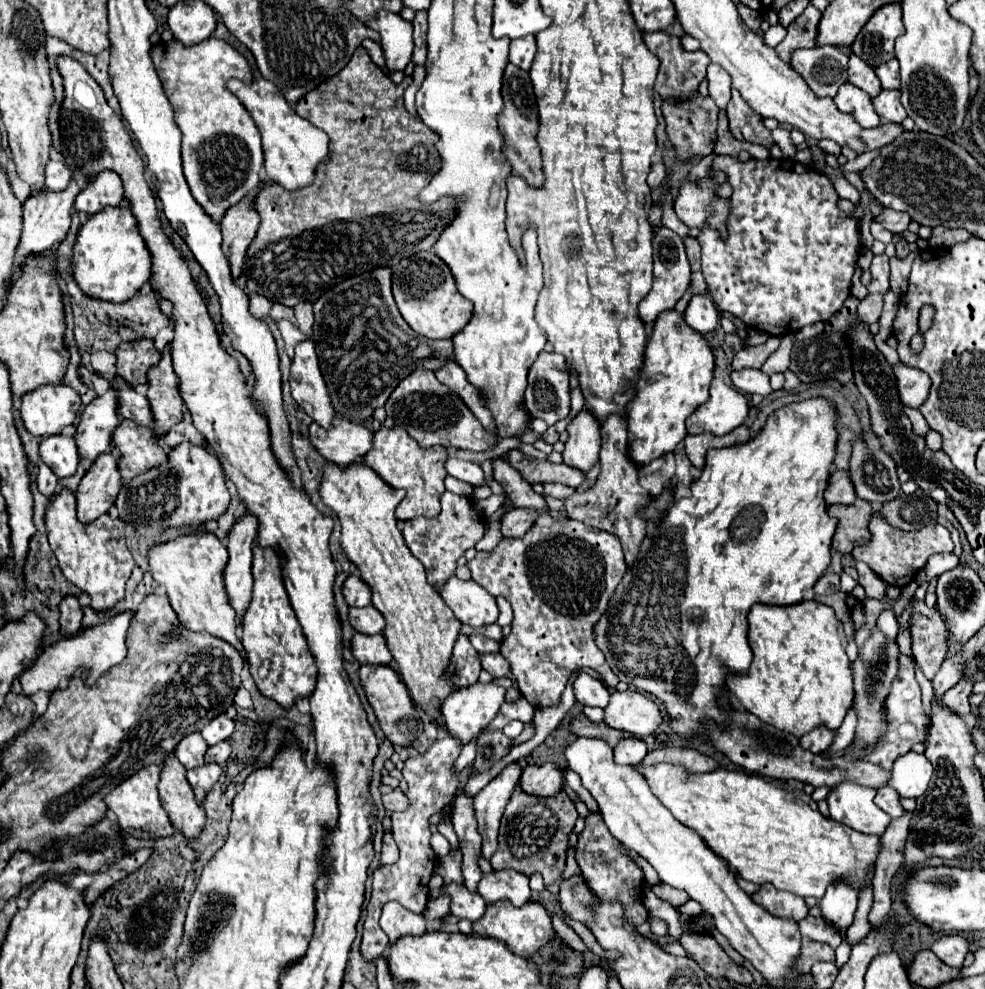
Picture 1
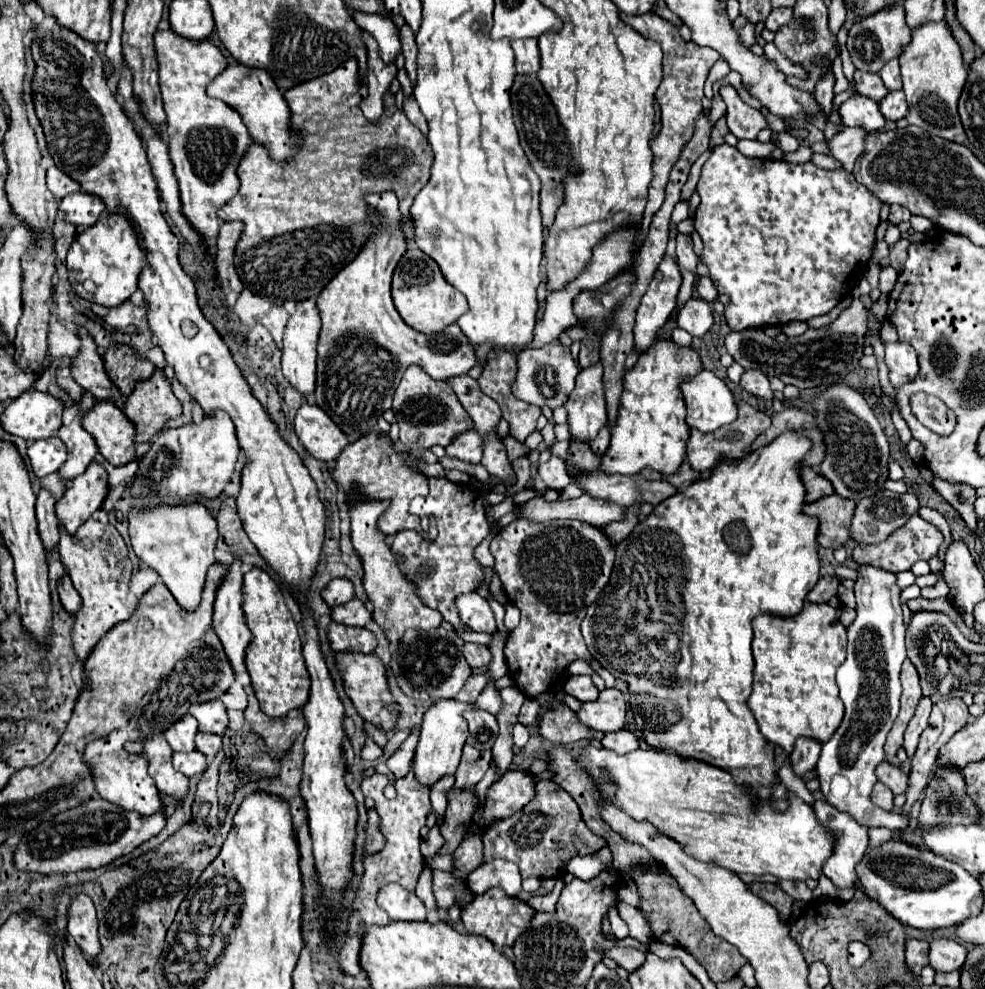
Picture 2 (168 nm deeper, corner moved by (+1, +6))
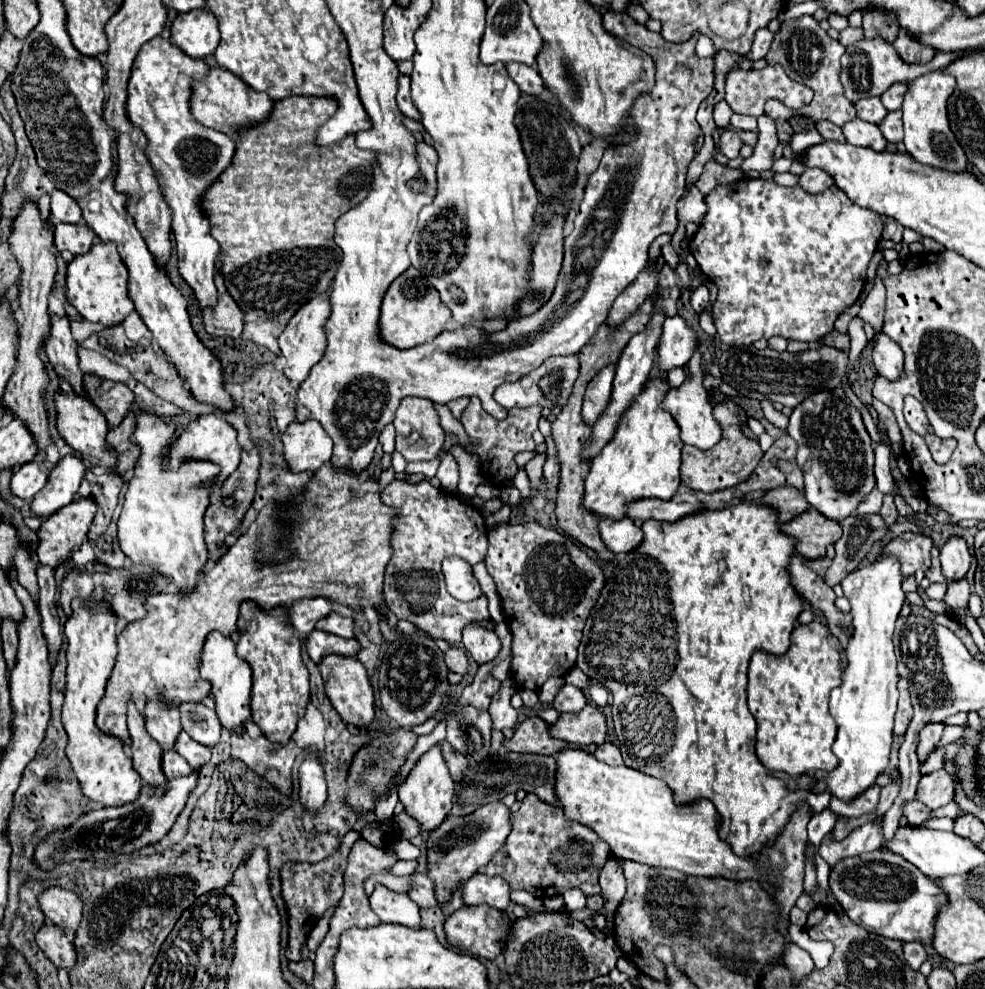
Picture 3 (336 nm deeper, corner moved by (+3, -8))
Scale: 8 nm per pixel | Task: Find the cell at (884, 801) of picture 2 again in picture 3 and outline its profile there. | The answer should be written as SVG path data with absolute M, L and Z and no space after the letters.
M875 784L873 788L869 788L869 792L865 792L865 796L859 796L857 802L853 802L853 804L837 804L837 800L831 800L829 808L839 816L849 816L849 818L859 818L859 816L865 816L865 814L873 814L877 810L879 790L881 788Z

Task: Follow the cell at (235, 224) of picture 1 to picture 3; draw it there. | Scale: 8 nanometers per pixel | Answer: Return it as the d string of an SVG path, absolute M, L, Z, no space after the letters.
M215 260L215 286L217 286L217 304L213 308L203 308L203 322L209 334L239 338L243 330L243 312L237 302L229 296L223 276L221 260Z

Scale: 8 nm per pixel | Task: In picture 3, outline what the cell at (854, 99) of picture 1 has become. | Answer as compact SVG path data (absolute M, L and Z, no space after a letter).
M853 118L843 126L843 134L847 138L849 144L853 146L865 146L865 148L873 148L873 150L885 150L887 140L883 138L881 130L877 124L865 122L861 118Z

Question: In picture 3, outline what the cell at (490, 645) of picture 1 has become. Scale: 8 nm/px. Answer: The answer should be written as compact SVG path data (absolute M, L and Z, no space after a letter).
M395 480L383 490L381 500L393 502L393 506L401 508L401 516L397 520L397 530L393 536L393 556L385 568L385 604L387 604L387 608L397 618L409 620L411 624L429 632L433 638L443 638L443 640L459 646L461 644L461 628L465 624L490 619L487 598L485 598L485 594L481 594L479 598L475 598L471 602L455 600L445 588L441 562L447 556L459 556L469 566L475 566L477 562L481 562L485 558L485 554L487 554L487 540L485 540L487 526L485 526L481 510L477 506L473 506L471 502L461 502L457 494L449 494L443 488L433 488L429 484L429 480L421 480L417 484L411 484L407 480Z

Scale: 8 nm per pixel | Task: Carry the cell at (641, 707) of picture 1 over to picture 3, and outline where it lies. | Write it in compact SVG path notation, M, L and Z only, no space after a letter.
M587 704L577 714L561 714L551 726L551 736L577 746L601 746L607 740L605 714L595 704Z

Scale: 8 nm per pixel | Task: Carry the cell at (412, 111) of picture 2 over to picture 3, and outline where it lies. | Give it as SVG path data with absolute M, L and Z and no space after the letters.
M417 142L415 144L415 160L419 162L419 168L421 168L421 174L425 176L427 180L427 192L431 196L435 196L435 164L437 164L437 152L431 144L425 144L425 142Z

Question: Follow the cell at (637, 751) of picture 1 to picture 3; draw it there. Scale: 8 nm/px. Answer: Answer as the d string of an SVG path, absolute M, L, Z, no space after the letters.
M605 742L603 746L597 746L595 758L601 760L601 762L607 762L611 766L621 766L623 764L623 756L621 756L619 748L615 744L611 744L611 742Z

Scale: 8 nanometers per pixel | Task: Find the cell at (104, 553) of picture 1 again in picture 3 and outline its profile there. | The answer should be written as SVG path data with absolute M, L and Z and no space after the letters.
M73 600L73 616L65 622L67 638L67 686L63 704L63 726L69 736L65 748L71 768L81 782L85 796L95 804L123 806L137 800L143 788L139 772L133 768L131 758L125 754L121 740L101 734L95 726L95 710L105 694L105 682L113 670L117 656L117 616L107 600Z

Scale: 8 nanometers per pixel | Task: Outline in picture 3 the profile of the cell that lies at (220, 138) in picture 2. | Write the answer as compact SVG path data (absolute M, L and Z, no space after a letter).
M161 36L149 40L133 64L133 74L129 80L129 120L139 126L149 140L149 160L159 172L161 190L165 200L173 210L173 236L179 256L179 272L185 282L195 290L201 308L211 306L217 298L213 284L213 262L219 256L219 242L209 234L209 216L205 214L203 194L213 186L213 182L225 172L235 156L235 140L223 132L203 126L191 114L193 82L205 80L209 66L205 60L193 60L185 56L179 48L173 48L169 40Z

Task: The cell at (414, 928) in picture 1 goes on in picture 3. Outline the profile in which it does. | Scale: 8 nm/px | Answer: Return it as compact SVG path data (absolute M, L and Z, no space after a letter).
M379 884L375 892L369 896L369 902L371 902L371 910L381 918L381 922L419 928L421 922L419 908L409 896L391 892Z

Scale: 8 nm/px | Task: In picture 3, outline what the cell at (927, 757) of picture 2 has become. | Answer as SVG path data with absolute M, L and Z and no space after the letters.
M927 724L927 726L921 730L921 742L919 742L919 746L917 746L917 758L919 758L921 764L923 764L923 762L933 754L933 750L939 746L941 736L943 736L943 730L945 730L945 724Z

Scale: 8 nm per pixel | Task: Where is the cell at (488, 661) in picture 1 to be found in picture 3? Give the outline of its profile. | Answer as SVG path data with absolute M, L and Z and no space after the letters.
M451 646L451 650L445 652L445 662L449 664L449 670L451 672L457 672L461 676L467 674L469 656L467 656L467 652L461 646Z

